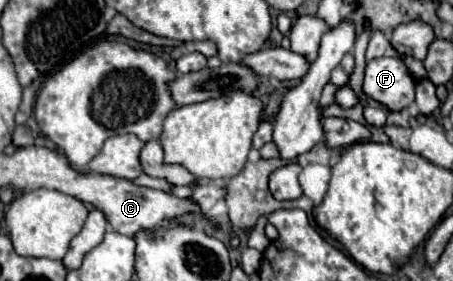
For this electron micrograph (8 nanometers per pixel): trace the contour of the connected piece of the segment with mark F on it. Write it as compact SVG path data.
M379 57L365 67L363 91L389 111L401 111L415 101L415 79L399 57Z

